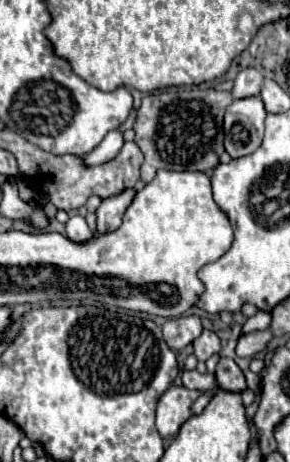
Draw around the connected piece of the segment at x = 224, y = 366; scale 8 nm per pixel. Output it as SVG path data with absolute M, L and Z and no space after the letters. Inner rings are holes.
M221 359L219 365L217 365L217 385L221 389L227 389L227 391L245 391L247 385L245 385L245 377L241 373L241 369L237 367L235 361L229 361L229 359Z

